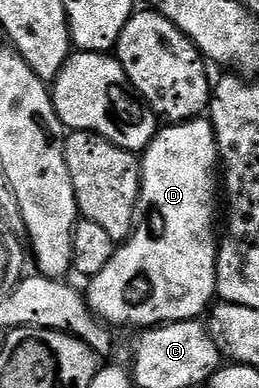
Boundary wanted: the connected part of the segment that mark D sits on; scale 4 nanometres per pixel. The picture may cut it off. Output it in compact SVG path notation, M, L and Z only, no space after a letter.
M200 117L188 119L186 123L171 123L164 126L164 129L156 130L155 139L147 146L147 150L142 152L141 166L139 168L139 206L137 208L137 218L133 224L133 230L126 241L120 242L116 246L113 257L101 273L90 276L88 287L85 287L85 298L91 311L102 322L112 328L135 327L134 329L146 329L157 327L164 323L180 323L186 319L199 319L200 316L212 306L216 298L215 286L217 285L217 257L219 249L217 246L217 231L215 235L215 187L217 191L217 172L220 170L219 150L215 140L215 130L210 118Z

